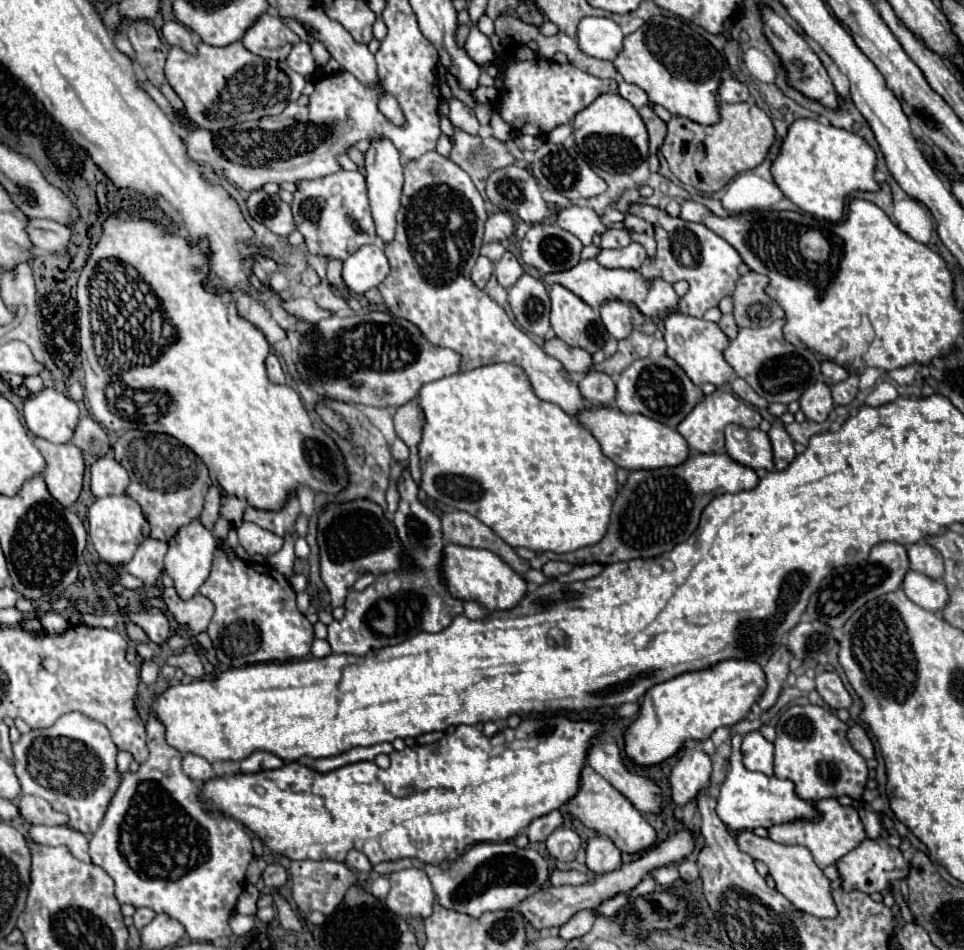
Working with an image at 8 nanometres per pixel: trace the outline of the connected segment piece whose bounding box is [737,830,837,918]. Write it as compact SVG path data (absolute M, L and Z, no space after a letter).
M745 830L739 832L737 844L743 852L753 856L755 860L761 860L769 866L769 874L773 876L777 890L801 912L807 912L815 918L835 918L837 906L831 896L831 880L823 874L823 870L815 864L811 852L805 846L783 846L773 842L771 838L759 838L753 832Z

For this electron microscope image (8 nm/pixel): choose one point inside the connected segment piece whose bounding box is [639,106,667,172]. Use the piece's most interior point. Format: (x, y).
(657, 128)

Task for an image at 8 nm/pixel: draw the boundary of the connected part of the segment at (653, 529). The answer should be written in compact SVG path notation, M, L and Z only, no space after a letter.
M691 454L687 462L675 468L629 472L627 484L621 486L619 496L613 502L611 524L605 538L595 546L585 546L569 554L545 552L535 558L535 562L539 562L535 568L541 568L549 560L563 560L571 564L613 564L633 558L661 556L695 532L701 512L715 496L751 490L757 482L759 476L753 468L735 462L727 454Z

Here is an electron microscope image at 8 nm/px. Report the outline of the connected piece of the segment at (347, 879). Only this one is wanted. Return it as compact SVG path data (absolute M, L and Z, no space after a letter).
M295 860L289 866L289 874L293 882L293 900L303 914L319 910L329 916L341 904L345 892L357 884L357 874L349 870L347 864L335 860Z

